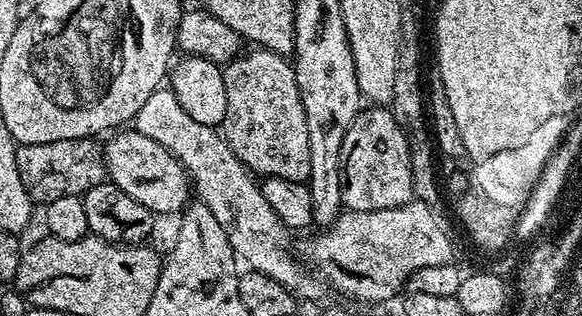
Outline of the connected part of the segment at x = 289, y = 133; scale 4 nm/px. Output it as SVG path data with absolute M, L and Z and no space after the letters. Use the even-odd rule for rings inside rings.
M267 48L248 51L222 68L226 90L223 138L248 171L257 177L281 176L287 180L307 181L310 130L306 130L306 110L302 110L295 67Z

